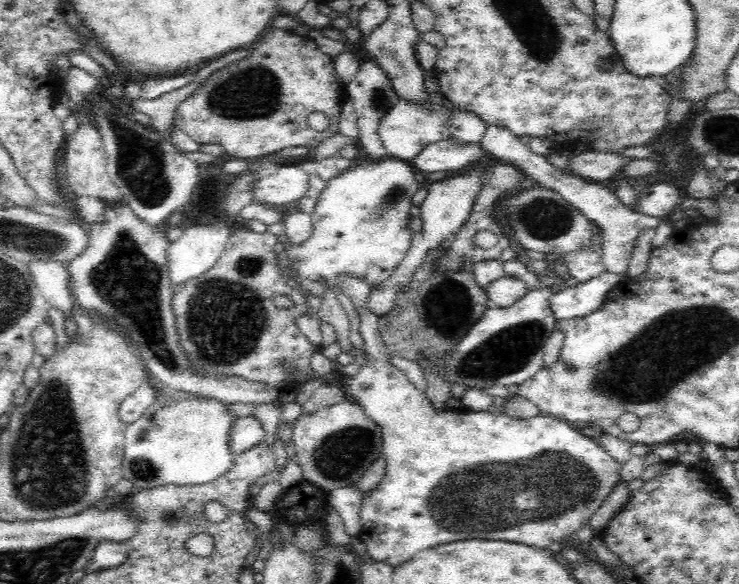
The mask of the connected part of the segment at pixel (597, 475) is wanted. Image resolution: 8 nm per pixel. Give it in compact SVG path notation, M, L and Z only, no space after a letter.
M340 274L337 287L340 292L351 298L353 305L360 315L359 332L364 340L364 351L373 358L371 363L361 365L360 370L348 378L348 380L338 380L341 388L345 392L345 396L350 400L355 400L361 406L370 420L380 426L383 442L383 457L386 459L385 475L380 484L363 496L363 503L360 509L361 518L361 534L357 547L365 555L377 560L385 562L390 566L396 567L412 556L418 554L422 550L434 548L434 546L446 544L448 542L456 542L460 540L472 540L472 538L482 538L488 540L508 540L508 542L522 542L528 546L536 546L536 548L546 548L552 542L560 542L564 544L564 538L568 538L571 534L576 534L592 518L592 514L602 506L602 502L608 498L608 495L614 490L614 487L621 481L621 466L618 461L604 450L593 437L584 435L580 429L567 421L556 419L554 416L542 415L534 416L535 418L518 419L508 416L506 413L490 412L482 410L482 412L472 412L470 409L462 408L461 410L442 410L438 412L432 403L428 400L427 393L418 389L403 371L397 369L389 360L389 355L385 352L386 346L381 339L378 330L379 316L372 314L367 306L367 298L369 291L372 289L368 281L359 280L356 276L345 276Z

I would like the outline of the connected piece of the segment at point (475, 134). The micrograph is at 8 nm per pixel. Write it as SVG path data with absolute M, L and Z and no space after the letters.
M458 108L450 112L448 120L450 137L457 142L470 142L471 144L481 143L481 138L485 135L488 125L474 112Z

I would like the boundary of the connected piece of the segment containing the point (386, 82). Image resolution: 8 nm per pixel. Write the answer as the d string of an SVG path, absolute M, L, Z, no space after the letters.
M364 58L360 63L360 68L356 76L346 84L347 99L351 100L358 113L358 124L360 131L360 146L368 156L368 161L384 161L390 158L385 150L382 139L378 136L379 120L385 112L393 107L399 100L398 93L393 89L392 83L387 74L380 68L373 59Z

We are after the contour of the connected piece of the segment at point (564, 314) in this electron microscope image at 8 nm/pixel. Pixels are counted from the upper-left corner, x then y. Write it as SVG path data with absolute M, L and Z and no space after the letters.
M608 271L597 278L580 282L577 286L566 287L553 294L549 307L556 320L580 318L602 306L606 294L628 279L627 273L612 274Z

